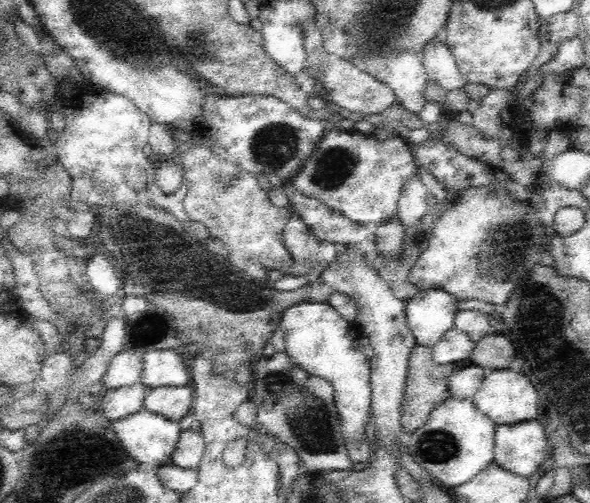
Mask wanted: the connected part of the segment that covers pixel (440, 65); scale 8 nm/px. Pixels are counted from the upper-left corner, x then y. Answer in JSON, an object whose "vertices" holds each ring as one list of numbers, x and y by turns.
{"vertices":[[432,39,423,47,423,66,427,77,447,92,464,88,467,79,460,73,446,42]]}

